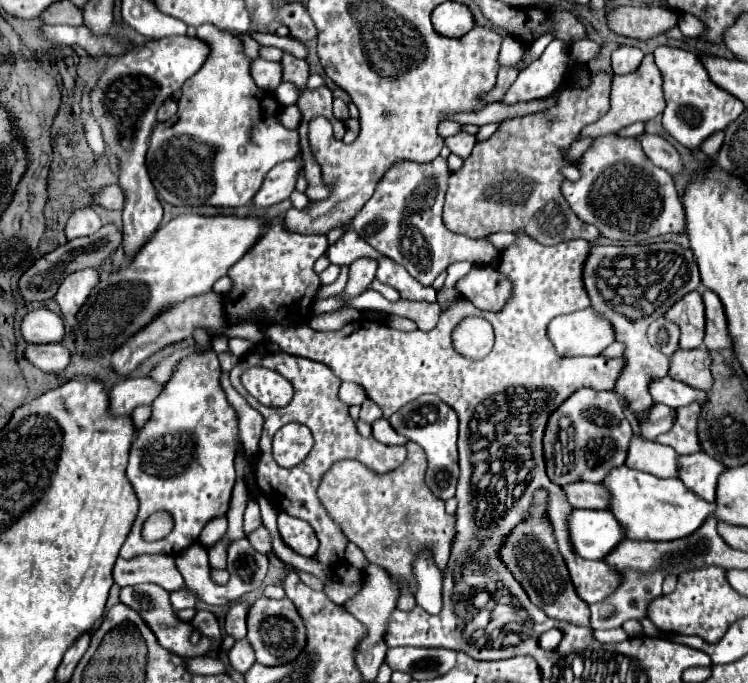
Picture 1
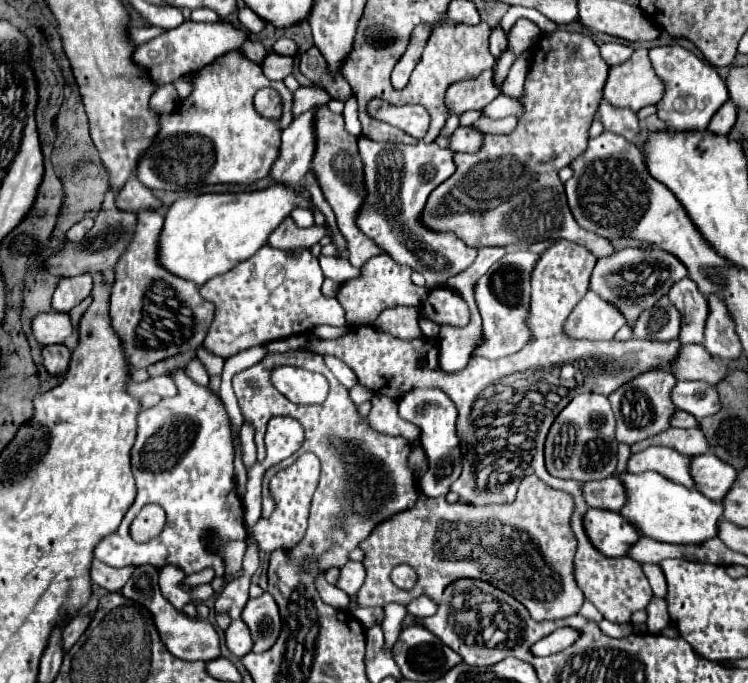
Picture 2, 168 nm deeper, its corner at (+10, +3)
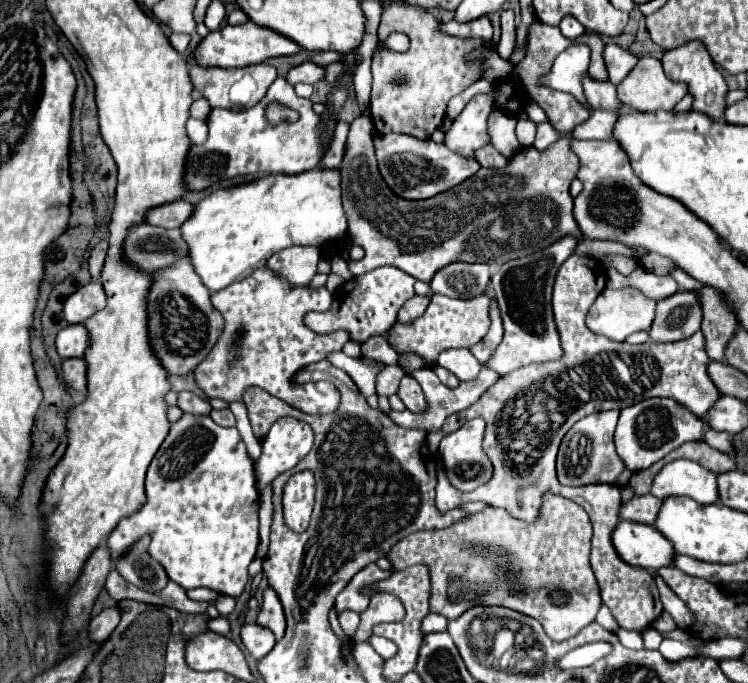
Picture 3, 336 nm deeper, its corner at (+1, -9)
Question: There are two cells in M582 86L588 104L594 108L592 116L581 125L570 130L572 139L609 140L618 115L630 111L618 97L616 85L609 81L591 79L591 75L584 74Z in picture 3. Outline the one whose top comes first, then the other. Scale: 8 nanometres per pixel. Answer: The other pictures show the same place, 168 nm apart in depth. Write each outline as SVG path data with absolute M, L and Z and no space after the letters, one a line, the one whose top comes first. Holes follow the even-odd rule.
M588 73L584 74L581 82L583 82L582 86L588 104L594 108L594 111L616 109L618 115L630 111L630 107L619 100L615 84L609 81L591 79L591 75Z
M599 109L592 111L592 116L581 125L570 130L569 136L572 139L587 140L609 140L612 139L612 130L617 121L618 113L616 109Z

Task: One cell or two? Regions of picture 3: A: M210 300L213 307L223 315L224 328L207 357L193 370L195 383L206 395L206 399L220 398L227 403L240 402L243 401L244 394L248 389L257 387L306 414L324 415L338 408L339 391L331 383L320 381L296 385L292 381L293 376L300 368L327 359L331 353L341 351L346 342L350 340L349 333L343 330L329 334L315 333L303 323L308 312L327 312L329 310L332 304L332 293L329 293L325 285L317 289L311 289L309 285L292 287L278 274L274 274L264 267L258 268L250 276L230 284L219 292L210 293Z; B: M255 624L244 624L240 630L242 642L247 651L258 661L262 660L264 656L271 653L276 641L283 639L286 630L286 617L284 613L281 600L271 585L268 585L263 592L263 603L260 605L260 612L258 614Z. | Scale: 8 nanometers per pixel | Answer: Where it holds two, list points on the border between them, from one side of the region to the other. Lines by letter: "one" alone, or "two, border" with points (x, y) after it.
A: one
B: two, border (256, 624), (268, 627), (276, 640)

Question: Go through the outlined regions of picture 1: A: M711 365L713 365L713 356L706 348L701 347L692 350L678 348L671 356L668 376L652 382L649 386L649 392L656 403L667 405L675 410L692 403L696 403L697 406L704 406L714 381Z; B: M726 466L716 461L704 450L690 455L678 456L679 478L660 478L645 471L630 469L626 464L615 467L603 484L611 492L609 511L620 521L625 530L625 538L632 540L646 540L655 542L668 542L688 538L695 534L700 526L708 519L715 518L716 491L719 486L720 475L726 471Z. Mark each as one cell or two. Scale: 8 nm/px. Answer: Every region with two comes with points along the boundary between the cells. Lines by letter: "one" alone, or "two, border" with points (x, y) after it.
A: two, border (668, 376), (688, 384), (707, 392)
B: two, border (678, 478), (691, 490), (706, 500), (714, 502)

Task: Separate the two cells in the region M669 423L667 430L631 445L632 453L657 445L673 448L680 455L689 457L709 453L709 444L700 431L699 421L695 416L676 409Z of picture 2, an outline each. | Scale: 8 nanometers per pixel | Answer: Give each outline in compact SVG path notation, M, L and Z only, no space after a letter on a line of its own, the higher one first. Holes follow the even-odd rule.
M676 409L674 415L669 419L670 427L676 428L696 428L699 427L698 419L695 416L687 414L684 410Z
M668 427L667 430L649 439L638 441L631 445L632 453L641 452L649 446L666 446L675 449L683 456L699 456L709 453L709 444L705 436L696 428Z

